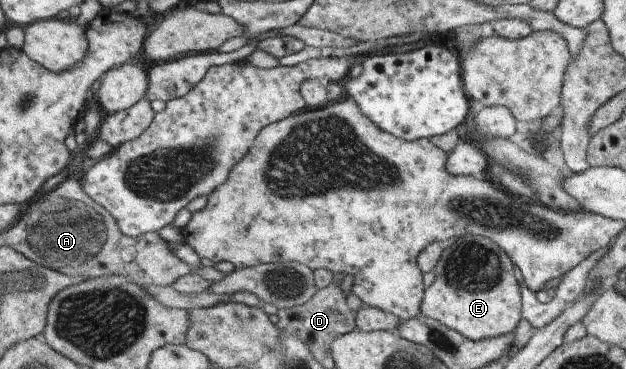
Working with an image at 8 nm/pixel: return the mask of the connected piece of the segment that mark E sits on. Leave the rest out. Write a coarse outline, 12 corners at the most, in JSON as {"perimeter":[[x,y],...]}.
{"perimeter":[[482,235],[444,247],[421,314],[470,340],[521,320],[512,261]]}

